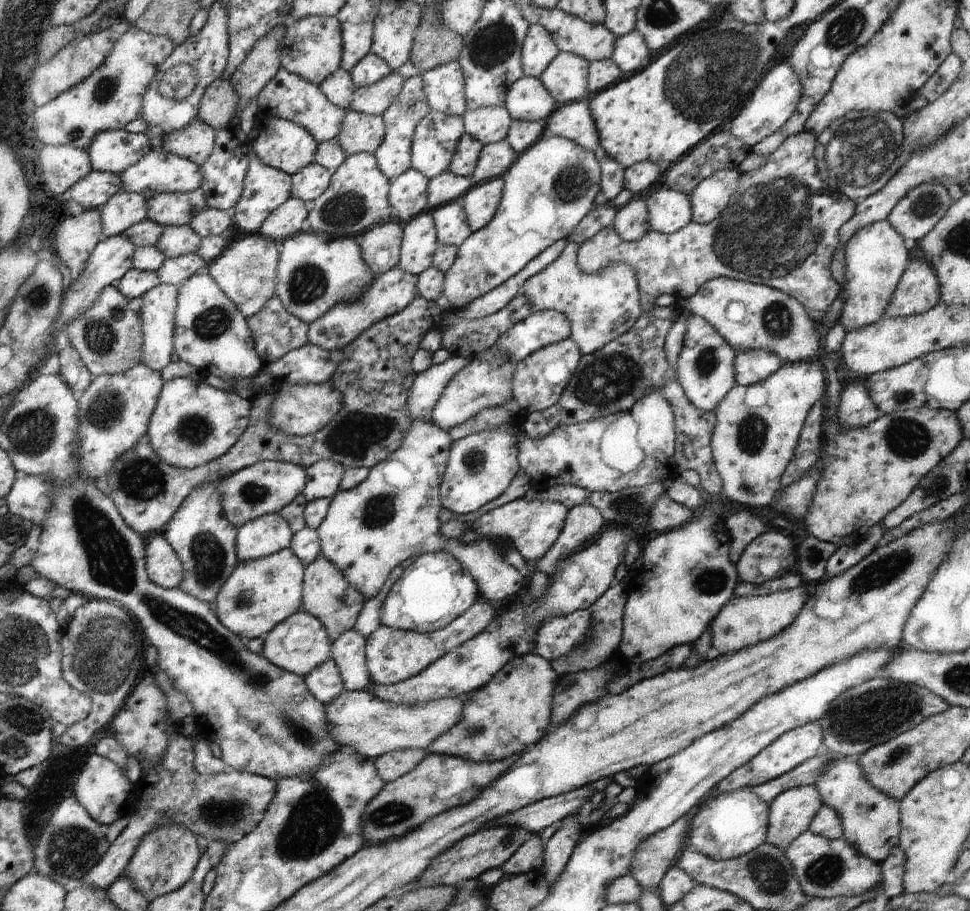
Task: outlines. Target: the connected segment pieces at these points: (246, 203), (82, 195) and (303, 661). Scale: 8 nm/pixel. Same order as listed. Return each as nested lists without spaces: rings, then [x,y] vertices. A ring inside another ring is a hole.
[[[254,151],[250,152],[249,156],[250,162],[243,182],[243,191],[238,204],[231,210],[231,215],[233,222],[238,224],[244,232],[254,234],[264,224],[266,217],[270,216],[274,209],[277,209],[291,197],[292,175],[286,174],[286,172],[282,172],[277,168],[266,166],[254,154]]]
[[[94,170],[69,188],[73,202],[80,204],[86,210],[99,209],[121,190],[120,175],[114,172]]]
[[[302,610],[283,620],[260,638],[263,640],[261,655],[278,668],[298,676],[310,674],[314,668],[330,660],[332,656],[332,641],[329,639],[328,631],[317,618]]]

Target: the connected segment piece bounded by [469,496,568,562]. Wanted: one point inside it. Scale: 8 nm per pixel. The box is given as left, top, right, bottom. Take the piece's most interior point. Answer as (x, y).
(532, 526)

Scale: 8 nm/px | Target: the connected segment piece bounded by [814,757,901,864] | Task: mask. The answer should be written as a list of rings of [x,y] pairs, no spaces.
[[[839,757],[826,768],[814,786],[821,794],[822,804],[832,808],[840,817],[843,828],[841,839],[874,862],[883,863],[892,849],[899,846],[900,802],[886,796],[866,780],[857,759]]]

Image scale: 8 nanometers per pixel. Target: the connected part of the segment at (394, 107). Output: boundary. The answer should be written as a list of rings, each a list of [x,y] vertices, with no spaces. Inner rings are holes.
[[[413,76],[404,80],[402,90],[398,98],[386,109],[383,114],[385,124],[385,135],[382,144],[374,151],[374,158],[378,170],[386,176],[389,181],[400,176],[411,168],[411,142],[416,124],[426,116],[431,108],[426,100],[424,84],[421,76]]]

